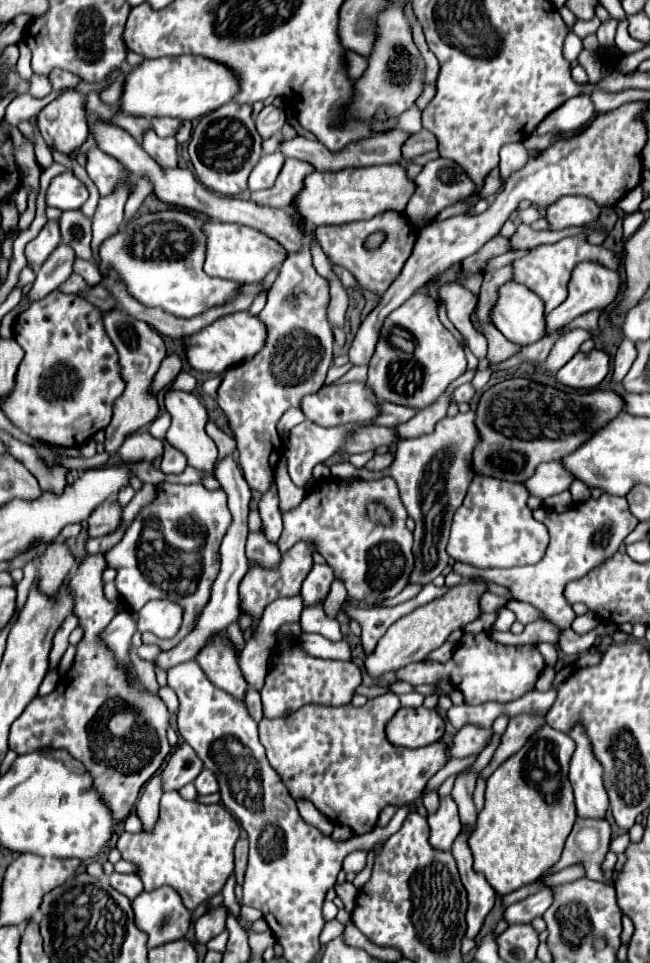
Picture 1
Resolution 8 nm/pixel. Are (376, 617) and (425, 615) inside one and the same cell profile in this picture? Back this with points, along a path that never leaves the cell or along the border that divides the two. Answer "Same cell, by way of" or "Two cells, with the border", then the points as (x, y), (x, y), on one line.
Two cells, with the border (367, 655), (374, 653), (380, 638), (396, 620), (413, 612), (425, 603), (431, 602), (434, 598), (443, 596), (447, 592), (447, 588)

